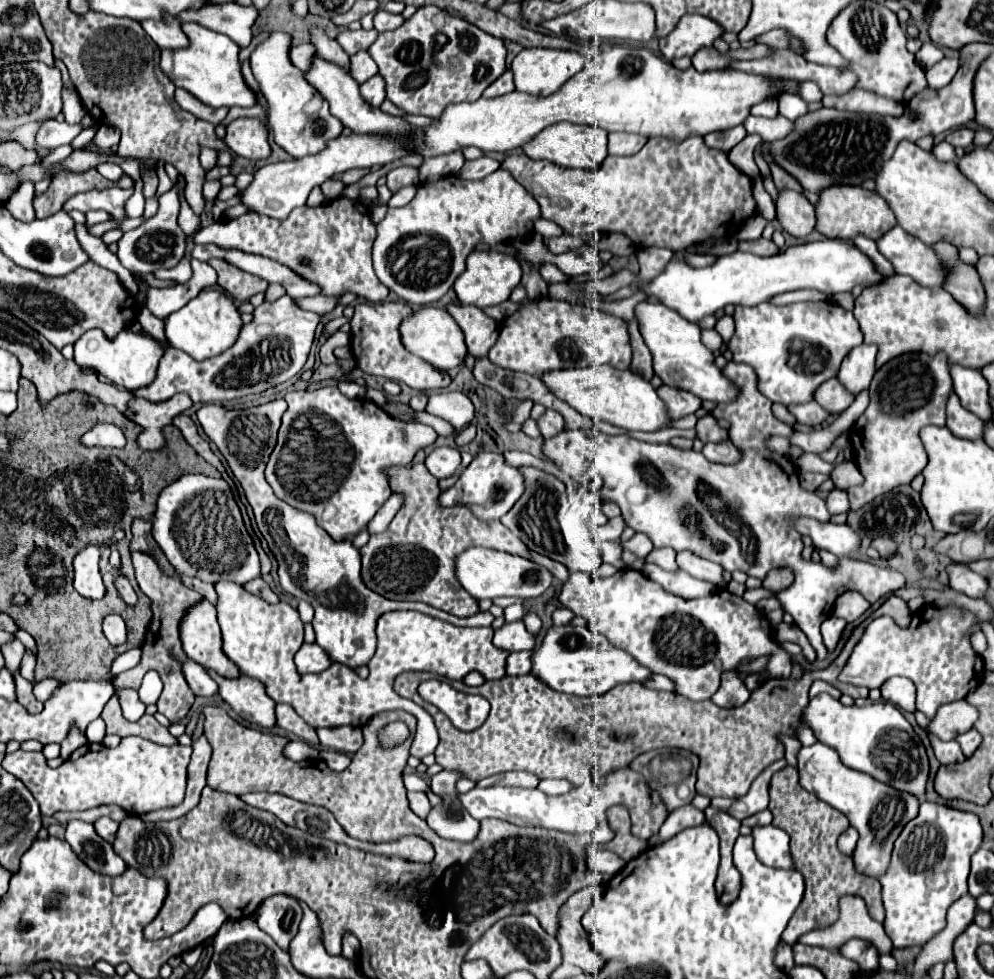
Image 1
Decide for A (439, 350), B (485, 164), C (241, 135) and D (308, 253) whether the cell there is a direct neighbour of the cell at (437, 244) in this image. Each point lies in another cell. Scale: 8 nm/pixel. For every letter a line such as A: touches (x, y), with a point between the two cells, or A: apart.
A: touches (422, 305)
B: touches (478, 178)
C: apart
D: touches (372, 262)

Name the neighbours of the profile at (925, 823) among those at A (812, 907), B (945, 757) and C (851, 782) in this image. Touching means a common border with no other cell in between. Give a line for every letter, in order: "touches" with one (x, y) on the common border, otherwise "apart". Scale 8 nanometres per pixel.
A: touches (882, 899)
B: apart
C: touches (897, 838)

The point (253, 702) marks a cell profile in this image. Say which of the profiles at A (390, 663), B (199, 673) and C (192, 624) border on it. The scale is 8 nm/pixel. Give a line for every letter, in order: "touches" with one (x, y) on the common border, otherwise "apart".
A: touches (262, 684)
B: touches (214, 680)
C: touches (222, 675)

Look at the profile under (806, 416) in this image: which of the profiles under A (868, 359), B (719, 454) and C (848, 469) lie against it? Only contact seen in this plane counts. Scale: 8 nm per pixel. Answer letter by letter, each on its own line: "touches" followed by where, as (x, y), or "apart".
A: apart
B: apart
C: apart

